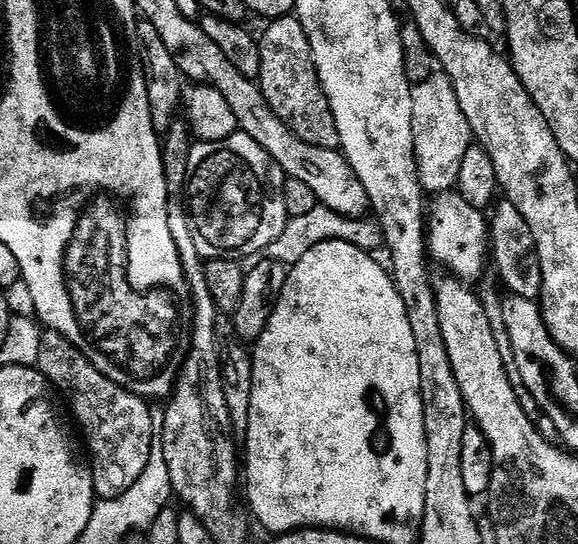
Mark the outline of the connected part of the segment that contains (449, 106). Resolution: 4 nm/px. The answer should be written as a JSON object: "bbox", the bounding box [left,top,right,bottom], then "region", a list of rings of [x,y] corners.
{"bbox":[412,72,470,193],"region":[[[435,72],[428,81],[415,86],[412,105],[412,128],[415,131],[416,168],[425,192],[442,193],[455,188],[460,157],[470,145],[468,122],[460,114],[452,81],[443,72]]]}

